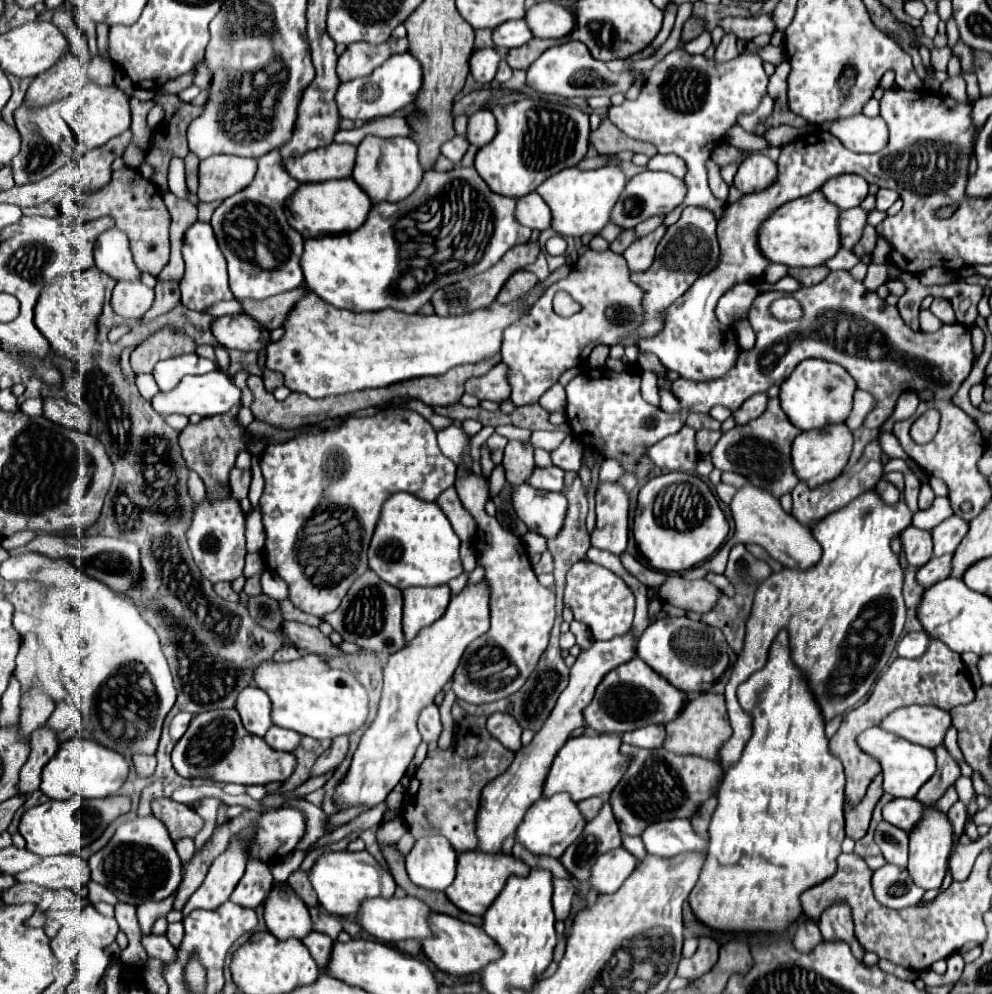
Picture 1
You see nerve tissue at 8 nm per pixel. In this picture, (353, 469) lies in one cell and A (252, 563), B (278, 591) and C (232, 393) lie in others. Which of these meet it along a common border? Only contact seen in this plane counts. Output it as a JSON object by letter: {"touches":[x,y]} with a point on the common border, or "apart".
{"A":{"touches":[263,560]},"B":{"touches":[281,578]},"C":"apart"}

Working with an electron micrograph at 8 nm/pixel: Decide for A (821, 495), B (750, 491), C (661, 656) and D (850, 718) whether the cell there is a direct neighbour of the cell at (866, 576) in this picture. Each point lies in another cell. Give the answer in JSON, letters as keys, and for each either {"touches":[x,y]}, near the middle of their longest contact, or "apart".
{"A":{"touches":[843,507]},"B":{"touches":[819,555]},"C":{"touches":[732,664]},"D":{"touches":[871,687]}}

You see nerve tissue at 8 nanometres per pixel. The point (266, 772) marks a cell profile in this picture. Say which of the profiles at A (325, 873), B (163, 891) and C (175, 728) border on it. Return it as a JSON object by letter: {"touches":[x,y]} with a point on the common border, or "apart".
{"A":"apart","B":"apart","C":{"touches":[186,729]}}

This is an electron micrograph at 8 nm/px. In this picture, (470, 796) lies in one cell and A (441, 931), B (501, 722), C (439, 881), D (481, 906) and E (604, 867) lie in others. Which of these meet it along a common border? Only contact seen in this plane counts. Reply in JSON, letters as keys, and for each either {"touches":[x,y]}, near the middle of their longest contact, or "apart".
{"A":"apart","B":{"touches":[495,737]},"C":{"touches":[440,835]},"D":{"touches":[467,851]},"E":"apart"}

